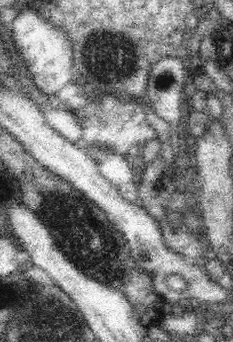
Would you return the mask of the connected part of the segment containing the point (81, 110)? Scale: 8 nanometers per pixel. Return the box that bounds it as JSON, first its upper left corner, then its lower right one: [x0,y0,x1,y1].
[76,94,156,158]

